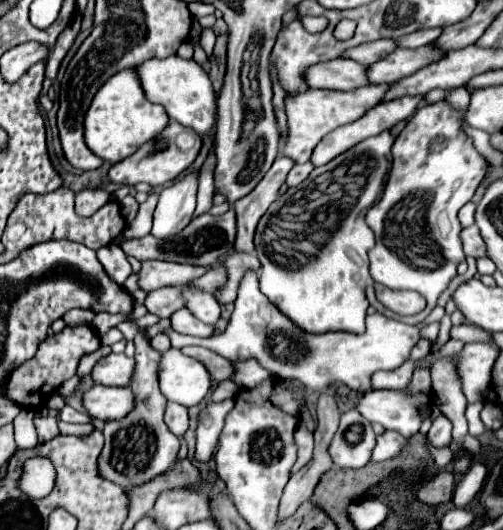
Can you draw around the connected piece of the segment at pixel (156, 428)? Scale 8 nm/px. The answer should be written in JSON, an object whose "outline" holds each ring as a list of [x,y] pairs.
{"outline":[[[143,331],[137,333],[135,337],[135,371],[133,371],[133,379],[129,383],[129,389],[135,395],[135,407],[131,413],[127,413],[123,419],[115,419],[115,421],[107,421],[103,427],[103,435],[105,435],[105,447],[99,455],[99,473],[115,483],[119,483],[123,489],[131,489],[139,483],[147,483],[151,481],[151,477],[155,475],[163,475],[163,471],[171,469],[171,463],[175,463],[177,453],[179,453],[179,439],[167,429],[165,421],[163,421],[163,413],[165,413],[165,405],[167,399],[163,399],[161,391],[159,391],[159,381],[157,381],[157,367],[159,367],[159,359],[161,353],[157,353],[151,345],[149,339],[145,339]]]}

